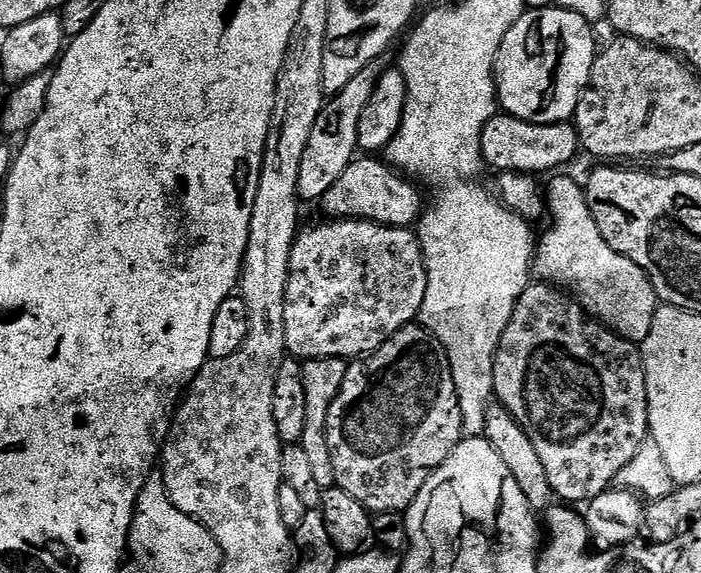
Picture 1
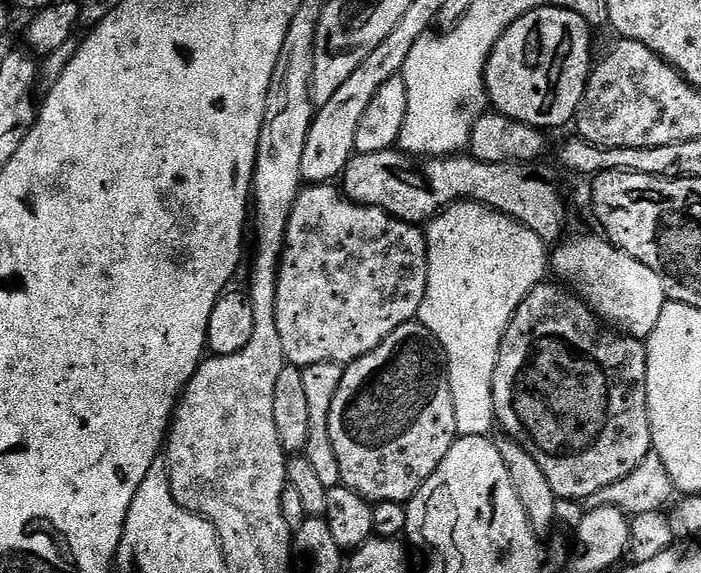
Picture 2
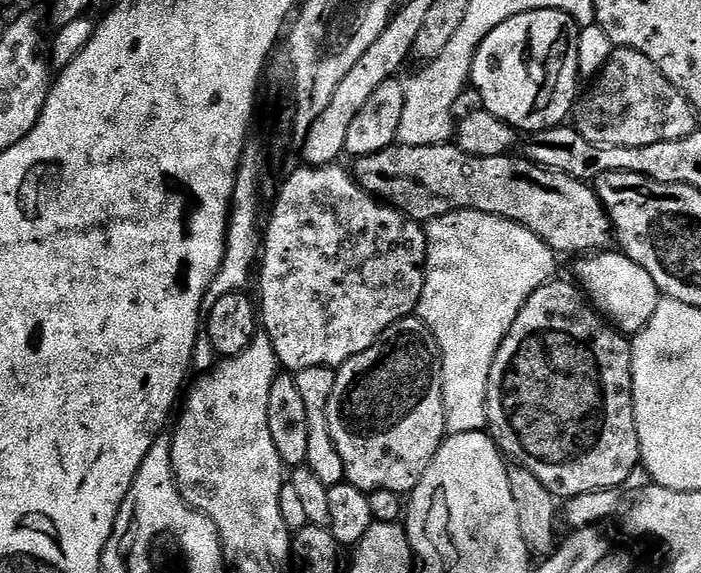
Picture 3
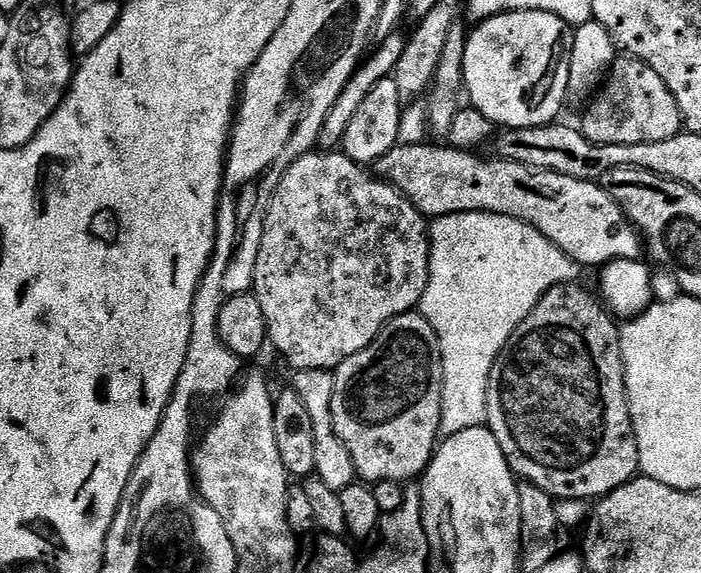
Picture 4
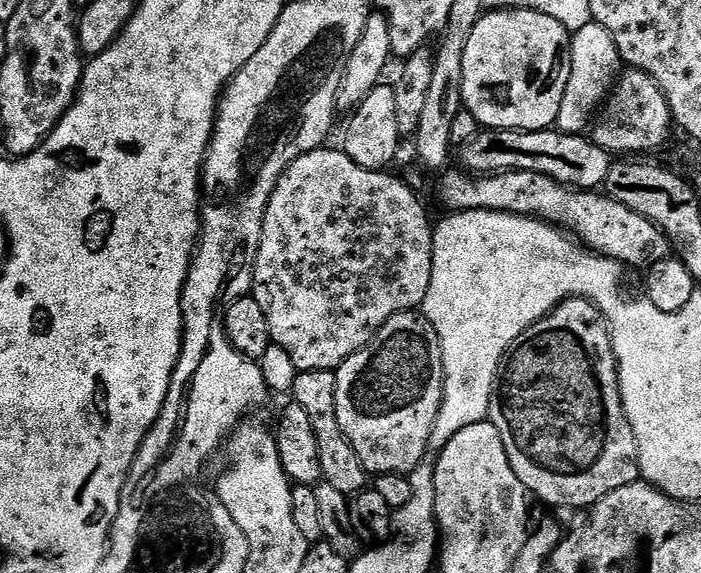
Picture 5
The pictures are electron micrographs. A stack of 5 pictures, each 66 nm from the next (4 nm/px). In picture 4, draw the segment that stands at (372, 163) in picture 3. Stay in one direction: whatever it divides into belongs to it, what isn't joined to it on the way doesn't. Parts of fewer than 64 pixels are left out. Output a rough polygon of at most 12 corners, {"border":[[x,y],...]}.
{"border":[[440,144],[374,165],[426,218],[534,226],[585,269],[640,260],[599,183]]}

